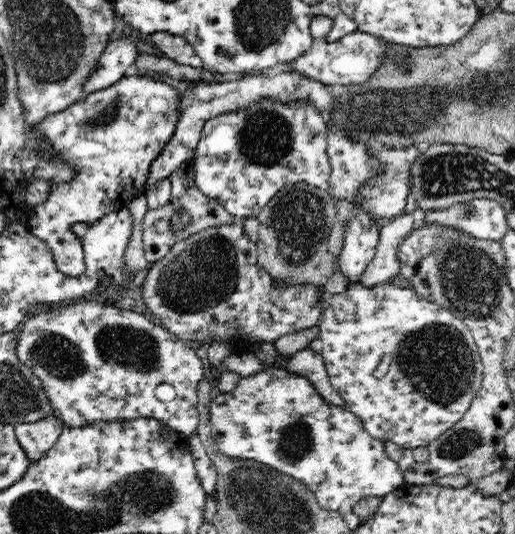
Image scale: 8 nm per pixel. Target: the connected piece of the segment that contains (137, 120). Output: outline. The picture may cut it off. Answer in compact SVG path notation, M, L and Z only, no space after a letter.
M132 72L126 74L113 86L97 90L89 96L68 106L66 110L45 118L39 124L39 135L47 141L49 149L58 158L62 158L74 168L75 178L65 184L49 184L51 191L45 201L33 206L33 214L27 220L27 230L49 245L53 252L54 262L63 274L71 277L79 276L86 269L84 262L83 241L79 235L71 231L73 224L88 222L93 224L99 218L129 208L133 200L146 192L146 183L151 175L151 162L162 154L164 147L173 139L177 122L180 118L179 90L167 83L139 76Z

